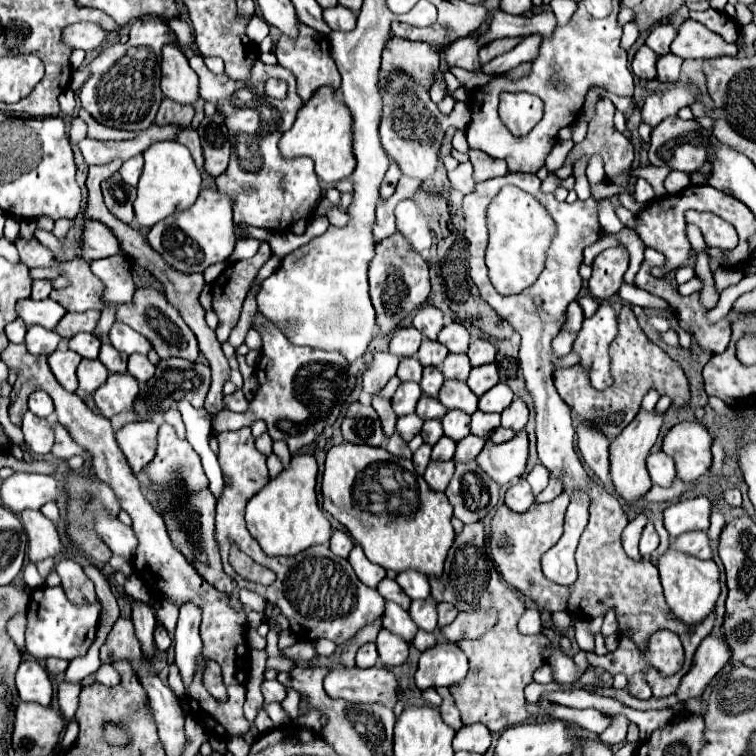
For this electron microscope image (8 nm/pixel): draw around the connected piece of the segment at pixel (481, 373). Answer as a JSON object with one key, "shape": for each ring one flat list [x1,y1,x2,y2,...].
{"shape":[[496,364,472,368,470,378,468,378,468,386,470,386,470,390,474,394,482,396,484,392,488,392,490,388,494,388,496,384,498,384,498,368,496,368]]}

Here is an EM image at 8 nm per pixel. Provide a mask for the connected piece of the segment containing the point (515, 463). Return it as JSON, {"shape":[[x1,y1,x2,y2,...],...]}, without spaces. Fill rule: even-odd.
{"shape":[[522,430,510,442,484,448,476,458,476,464,496,484,504,486,504,484,508,484,514,478,520,478,524,474,526,458,528,458,528,436]]}

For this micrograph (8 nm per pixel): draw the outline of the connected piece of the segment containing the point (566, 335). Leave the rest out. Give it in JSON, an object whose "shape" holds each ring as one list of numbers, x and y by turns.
{"shape":[[560,332,556,338,554,338,554,352,562,356,566,356,570,350,572,350,572,342,574,342,576,334,572,332]]}

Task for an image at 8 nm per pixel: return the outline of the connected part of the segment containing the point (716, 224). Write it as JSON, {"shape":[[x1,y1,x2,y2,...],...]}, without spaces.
{"shape":[[688,210,686,212,686,224,698,226,706,244,710,248,722,248,722,250,732,250,738,244,738,234,732,224,722,220,720,216,712,212,698,212,698,210]]}

